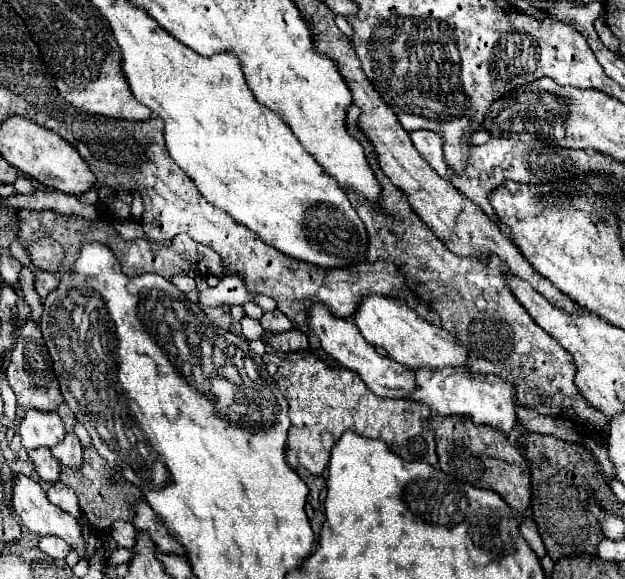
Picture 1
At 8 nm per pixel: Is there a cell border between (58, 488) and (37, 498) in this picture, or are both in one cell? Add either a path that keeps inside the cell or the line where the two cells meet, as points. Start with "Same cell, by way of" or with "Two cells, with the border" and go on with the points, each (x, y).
Two cells, with the border (47, 491), (47, 498), (55, 506), (62, 508), (66, 513), (78, 519)

